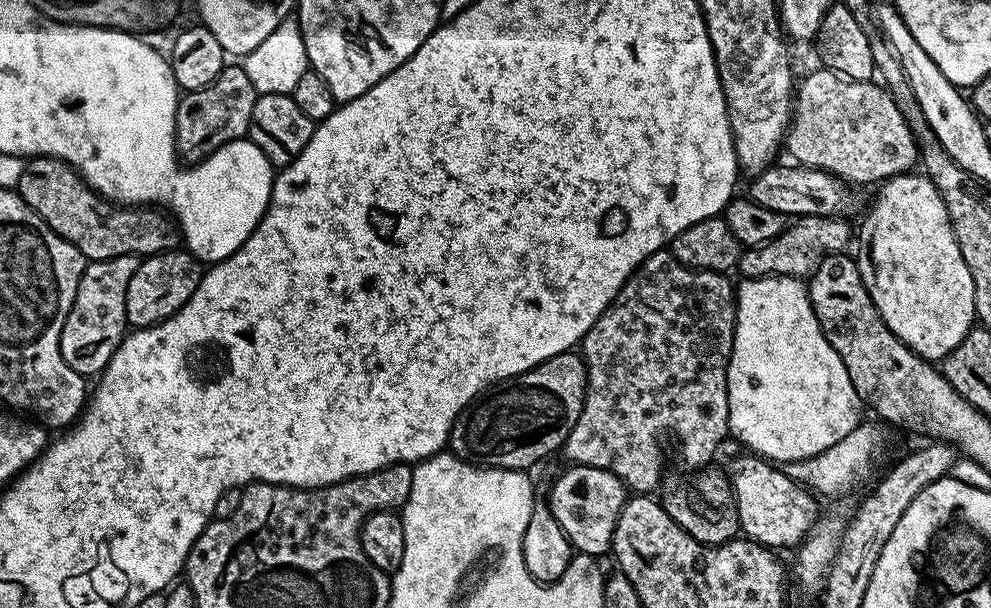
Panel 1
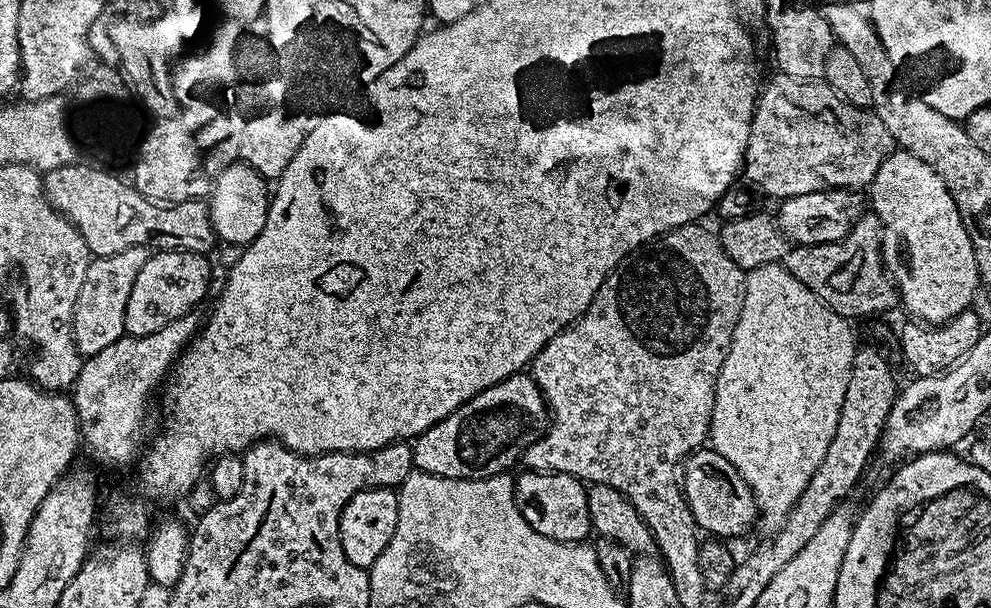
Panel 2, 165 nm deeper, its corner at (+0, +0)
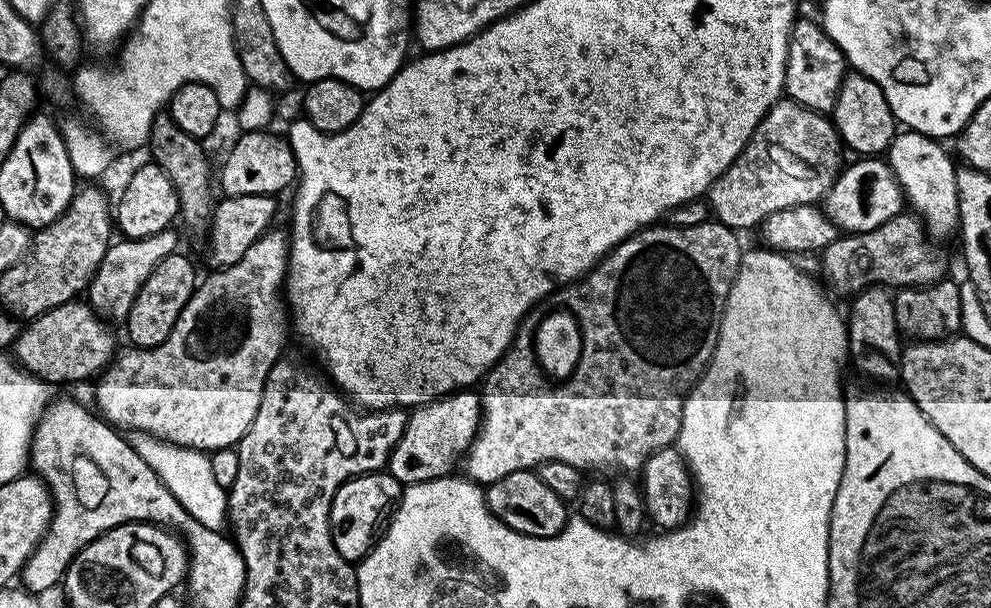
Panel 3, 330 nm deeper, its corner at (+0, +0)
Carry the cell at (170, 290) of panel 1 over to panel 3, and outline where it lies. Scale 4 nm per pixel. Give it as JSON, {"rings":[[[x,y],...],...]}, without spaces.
{"rings":[[[173,254],[162,258],[158,266],[146,278],[142,290],[138,290],[138,298],[134,298],[134,306],[130,306],[130,314],[126,321],[128,336],[137,348],[156,348],[166,338],[170,338],[170,330],[174,330],[174,322],[178,322],[178,314],[186,306],[186,302],[196,291],[198,275],[196,268],[181,254]]]}

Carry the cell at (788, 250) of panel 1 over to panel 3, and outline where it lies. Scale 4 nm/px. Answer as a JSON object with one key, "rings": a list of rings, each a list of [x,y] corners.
{"rings":[[[901,214],[869,232],[853,232],[836,239],[822,253],[824,276],[838,291],[847,294],[873,286],[889,290],[925,288],[949,275],[947,254],[940,248],[931,248],[928,243],[930,237],[920,217]]]}

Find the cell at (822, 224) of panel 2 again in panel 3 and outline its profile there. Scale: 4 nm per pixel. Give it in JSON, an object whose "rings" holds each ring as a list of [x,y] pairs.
{"rings":[[[856,158],[846,168],[832,181],[832,187],[822,197],[825,214],[835,222],[841,233],[869,232],[905,211],[904,192],[887,159]]]}

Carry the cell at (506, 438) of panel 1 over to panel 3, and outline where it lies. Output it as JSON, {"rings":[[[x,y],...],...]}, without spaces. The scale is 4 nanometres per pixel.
{"rings":[[[472,390],[452,392],[408,412],[406,430],[402,430],[402,438],[398,438],[398,446],[394,446],[386,469],[401,486],[437,480],[439,476],[449,475],[455,464],[457,467],[480,429],[480,396],[474,393]]]}

